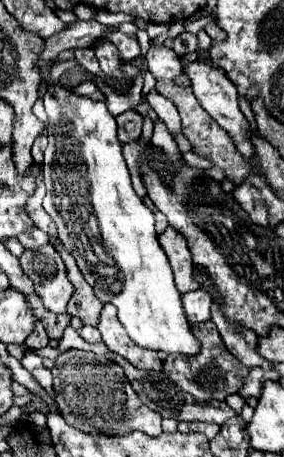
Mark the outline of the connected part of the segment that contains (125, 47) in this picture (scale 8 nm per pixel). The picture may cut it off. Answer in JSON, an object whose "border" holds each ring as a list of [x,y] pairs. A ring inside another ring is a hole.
{"border":[[[114,31],[114,33],[108,35],[108,39],[118,47],[122,61],[134,61],[134,59],[138,59],[142,55],[136,35],[126,35],[122,31]]]}

